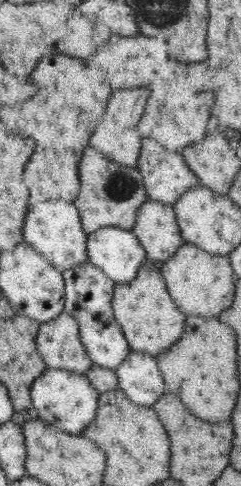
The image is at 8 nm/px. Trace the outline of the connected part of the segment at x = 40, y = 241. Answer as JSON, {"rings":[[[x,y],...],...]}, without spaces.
{"rings":[[[55,200],[29,206],[29,212],[25,216],[23,236],[27,244],[43,255],[60,272],[77,263],[88,261],[87,233],[83,231],[79,211],[70,201]]]}

